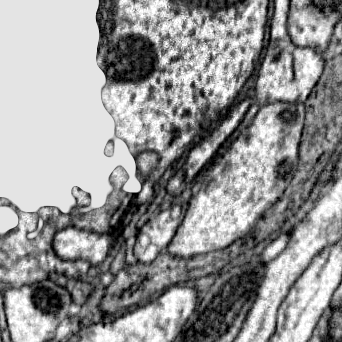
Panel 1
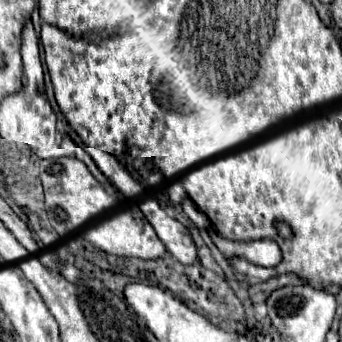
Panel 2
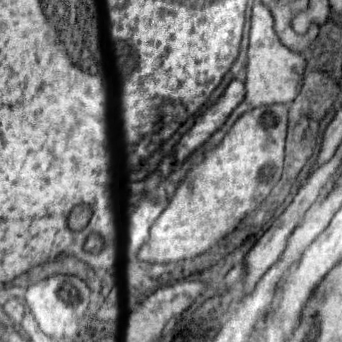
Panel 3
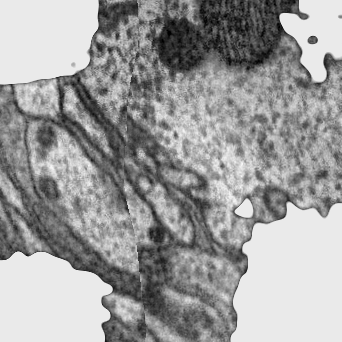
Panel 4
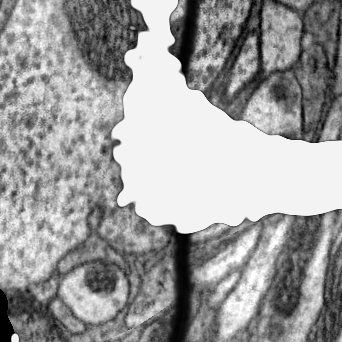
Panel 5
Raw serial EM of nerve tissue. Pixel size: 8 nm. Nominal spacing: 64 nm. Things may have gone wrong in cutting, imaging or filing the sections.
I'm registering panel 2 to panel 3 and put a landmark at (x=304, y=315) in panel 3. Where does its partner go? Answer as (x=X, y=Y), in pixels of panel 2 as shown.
(x=18, y=330)

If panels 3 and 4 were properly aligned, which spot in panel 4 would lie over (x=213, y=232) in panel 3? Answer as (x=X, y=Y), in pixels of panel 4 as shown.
(x=95, y=244)

